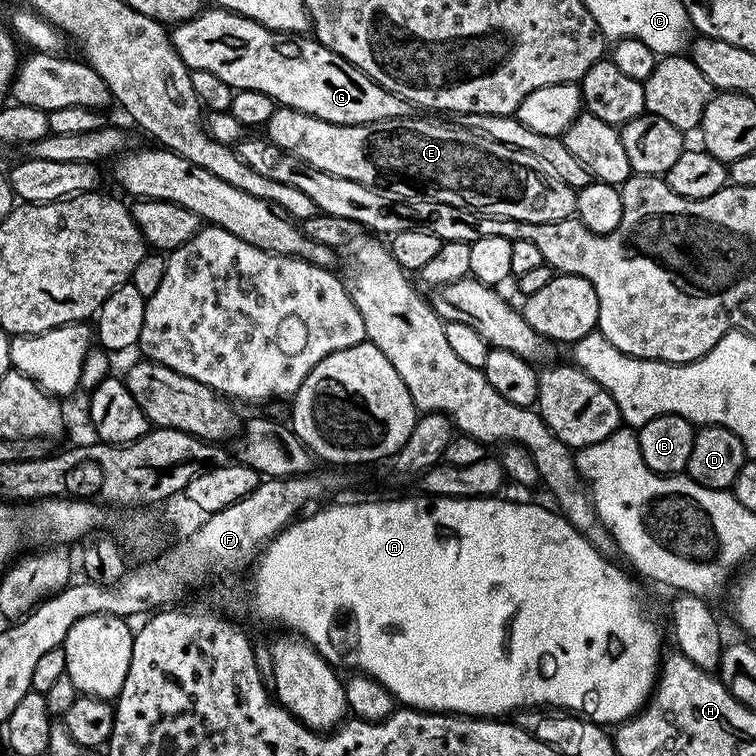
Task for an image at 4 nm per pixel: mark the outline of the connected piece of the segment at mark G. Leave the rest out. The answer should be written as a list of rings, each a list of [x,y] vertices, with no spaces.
[[[209,8],[209,12],[207,9],[201,11],[199,16],[183,20],[170,32],[174,50],[178,50],[178,58],[182,58],[189,70],[210,71],[233,90],[258,90],[276,101],[277,105],[305,112],[331,124],[369,124],[398,120],[409,115],[408,101],[371,80],[362,70],[358,70],[358,66],[346,62],[346,58],[334,54],[334,50],[322,46],[311,35],[275,32],[250,18],[227,12],[224,8]]]

